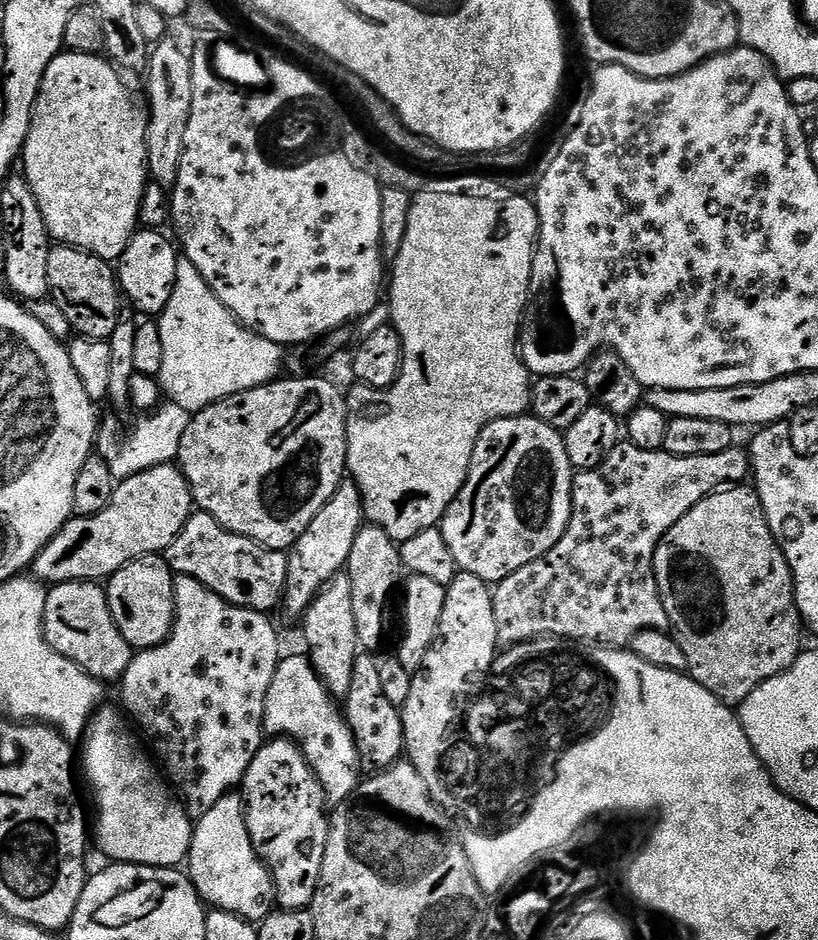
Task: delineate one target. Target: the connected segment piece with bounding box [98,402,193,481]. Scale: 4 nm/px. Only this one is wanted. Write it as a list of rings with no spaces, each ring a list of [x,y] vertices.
[[[171,402],[161,403],[154,412],[139,417],[140,421],[132,428],[132,433],[125,440],[116,436],[101,435],[98,440],[98,452],[107,460],[117,481],[130,478],[134,474],[142,474],[154,466],[173,463],[179,457],[182,434],[186,434],[186,426],[190,426],[193,413],[182,406]]]

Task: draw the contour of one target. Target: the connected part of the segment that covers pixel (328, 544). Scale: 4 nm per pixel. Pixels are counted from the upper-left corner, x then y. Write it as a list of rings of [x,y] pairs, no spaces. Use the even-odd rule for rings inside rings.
[[[351,478],[345,479],[338,490],[314,514],[314,522],[306,526],[306,530],[298,538],[294,546],[294,554],[288,556],[288,577],[284,587],[283,611],[288,611],[296,618],[303,617],[317,594],[330,583],[333,578],[341,575],[348,567],[350,550],[354,547],[354,538],[358,538],[360,529],[365,527],[364,503],[362,494]]]

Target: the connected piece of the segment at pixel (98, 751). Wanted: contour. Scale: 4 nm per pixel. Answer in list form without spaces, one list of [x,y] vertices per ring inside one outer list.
[[[107,706],[97,708],[88,722],[88,731],[82,737],[84,776],[92,787],[93,798],[96,799],[95,843],[96,840],[100,843],[101,850],[112,862],[145,864],[155,868],[176,868],[187,861],[194,827],[193,817],[188,815],[188,809],[177,799],[173,789],[166,783],[165,777],[158,771],[141,737],[130,727],[125,713],[119,707],[116,708],[107,708]]]

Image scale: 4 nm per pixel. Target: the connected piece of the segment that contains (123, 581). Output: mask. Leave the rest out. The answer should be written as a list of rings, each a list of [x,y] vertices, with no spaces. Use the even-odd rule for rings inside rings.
[[[160,554],[138,558],[108,577],[106,591],[110,614],[114,614],[114,622],[118,630],[122,630],[122,638],[126,638],[132,649],[156,648],[168,639],[176,621],[175,585],[176,576],[172,567]]]

